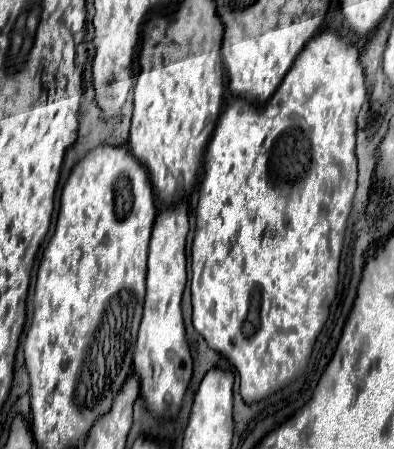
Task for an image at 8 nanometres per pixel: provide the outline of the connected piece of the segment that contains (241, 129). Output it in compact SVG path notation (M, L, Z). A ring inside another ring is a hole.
M321 32L313 36L297 60L293 62L291 70L283 78L279 90L273 94L273 98L263 108L253 108L241 100L235 100L219 118L217 128L213 132L213 138L209 142L207 154L205 154L205 174L199 188L199 204L197 204L197 230L193 238L193 282L191 282L191 294L193 294L193 326L195 330L207 340L209 348L229 358L229 362L239 370L241 378L241 398L245 404L259 402L273 392L281 390L289 382L297 380L303 370L307 370L309 356L315 346L315 334L319 334L319 326L323 326L323 318L329 314L329 306L337 292L339 282L339 260L341 260L341 248L345 240L345 228L347 218L353 206L353 196L357 188L357 158L355 158L355 132L357 132L357 114L361 110L361 104L367 98L365 88L365 76L363 66L359 62L359 50L349 42L347 36L339 36L335 32ZM253 300L259 300L259 306L251 306ZM253 312L259 316L259 328L243 328L245 320Z

